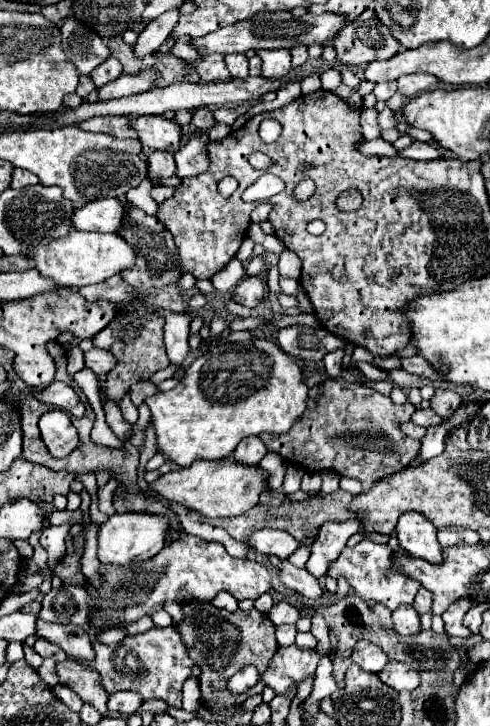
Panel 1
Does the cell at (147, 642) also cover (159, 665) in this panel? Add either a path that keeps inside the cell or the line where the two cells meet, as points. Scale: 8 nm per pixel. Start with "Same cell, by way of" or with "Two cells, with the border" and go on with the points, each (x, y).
Same cell, by way of (152, 654)

